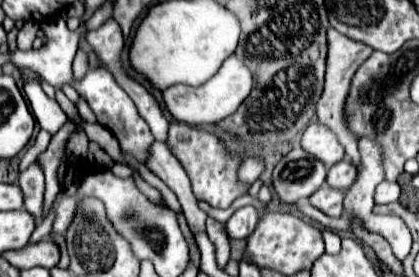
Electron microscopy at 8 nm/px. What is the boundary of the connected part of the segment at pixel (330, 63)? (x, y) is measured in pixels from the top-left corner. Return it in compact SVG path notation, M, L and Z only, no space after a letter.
M328 29L328 57L326 57L326 75L324 75L324 91L322 91L322 97L318 99L316 103L316 117L320 123L324 123L324 127L332 129L338 137L338 141L344 145L346 149L346 155L352 159L352 161L358 161L360 153L358 153L358 137L354 133L348 131L346 127L346 121L344 121L344 101L346 101L346 95L348 95L348 87L350 87L350 81L352 81L352 75L356 73L356 69L372 55L372 47L360 43L360 41L354 41L354 39L348 39L346 35L338 33L336 29Z

